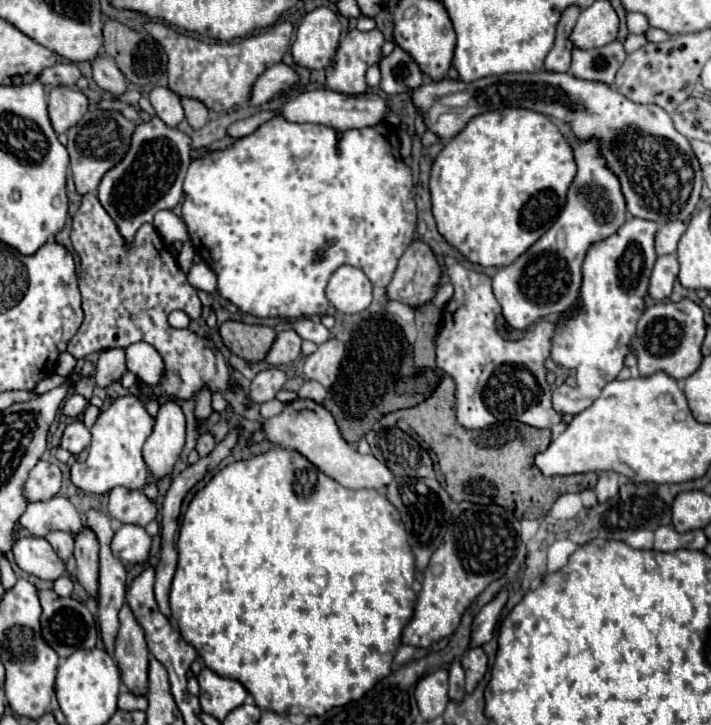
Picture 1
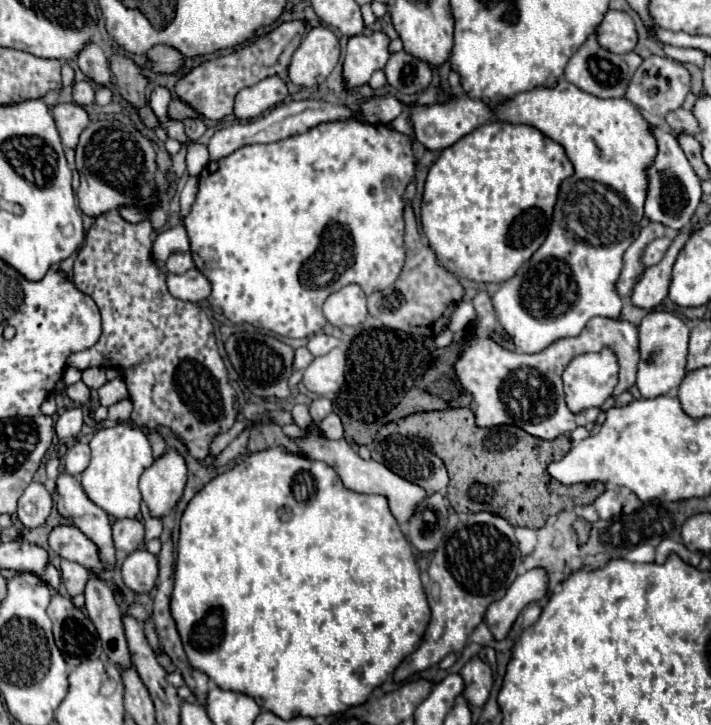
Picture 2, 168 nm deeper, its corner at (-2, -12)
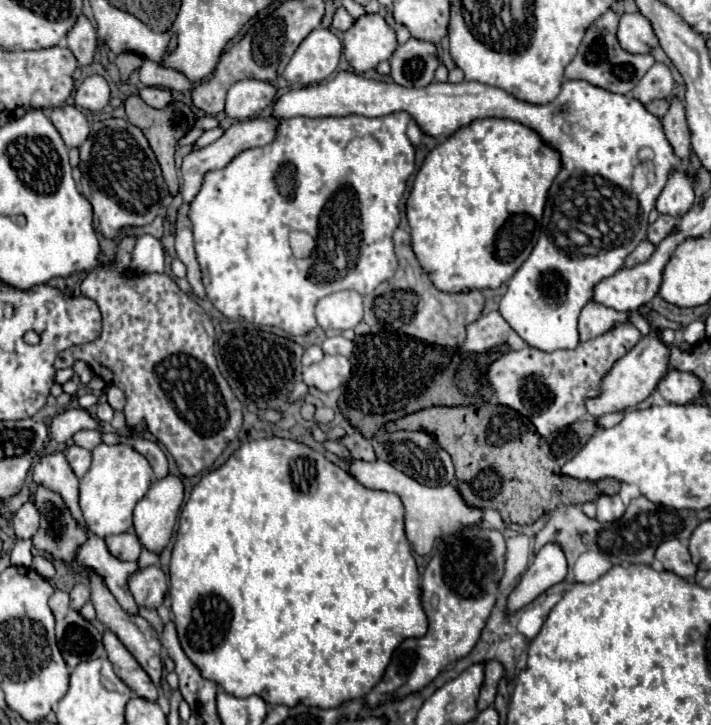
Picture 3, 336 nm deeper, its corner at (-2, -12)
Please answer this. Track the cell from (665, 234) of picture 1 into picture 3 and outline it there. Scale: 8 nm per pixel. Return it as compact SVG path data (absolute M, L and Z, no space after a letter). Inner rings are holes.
M642 240L642 242L636 246L636 250L634 250L632 254L628 254L628 256L626 256L624 266L626 266L626 268L636 266L636 264L640 264L640 262L648 260L648 258L652 256L652 252L654 252L654 244L650 244L648 240Z

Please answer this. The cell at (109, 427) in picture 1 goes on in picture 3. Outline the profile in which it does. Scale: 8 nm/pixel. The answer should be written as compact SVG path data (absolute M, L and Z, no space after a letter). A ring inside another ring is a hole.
M102 442L100 446L96 446L92 450L92 466L86 472L86 476L80 480L80 508L82 508L82 516L84 516L88 530L100 538L130 530L132 528L132 510L144 498L150 484L152 484L152 468L148 468L148 460L144 460L144 456L140 456L138 452L132 452L132 448L128 448L124 444L108 446Z

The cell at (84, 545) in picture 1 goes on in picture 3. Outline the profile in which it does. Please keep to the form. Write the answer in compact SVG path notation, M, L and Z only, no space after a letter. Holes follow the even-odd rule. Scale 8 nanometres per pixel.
M110 630L104 632L104 648L116 668L116 674L134 690L136 696L146 698L146 700L158 700L160 688L150 680L150 676L142 670L136 658L124 648L118 636L112 634Z

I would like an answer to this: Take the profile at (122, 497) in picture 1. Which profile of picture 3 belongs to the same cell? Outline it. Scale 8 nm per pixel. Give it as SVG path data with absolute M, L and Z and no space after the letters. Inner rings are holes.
M124 532L124 534L116 534L116 536L106 536L104 542L106 542L108 552L112 556L120 558L120 560L136 562L138 556L140 556L140 550L142 550L136 534L132 534L132 532Z

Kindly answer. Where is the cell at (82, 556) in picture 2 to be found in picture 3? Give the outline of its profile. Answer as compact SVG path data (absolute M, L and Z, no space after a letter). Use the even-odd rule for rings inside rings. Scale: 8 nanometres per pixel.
M98 536L88 538L88 542L78 552L78 560L104 578L108 590L116 596L116 600L128 614L138 614L138 606L128 592L128 578L136 572L136 562L122 562L112 556L104 540Z

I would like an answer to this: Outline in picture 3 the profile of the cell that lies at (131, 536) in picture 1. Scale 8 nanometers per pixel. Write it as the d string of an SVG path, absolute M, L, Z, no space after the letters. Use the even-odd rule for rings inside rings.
M148 566L144 570L138 570L128 580L130 592L138 606L144 608L158 608L164 602L168 582L166 574L158 566Z

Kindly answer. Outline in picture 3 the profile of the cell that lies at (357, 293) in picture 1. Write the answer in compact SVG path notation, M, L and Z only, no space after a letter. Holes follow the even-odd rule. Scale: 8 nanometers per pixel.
M340 290L324 296L316 306L316 320L324 330L348 330L362 320L362 296Z

